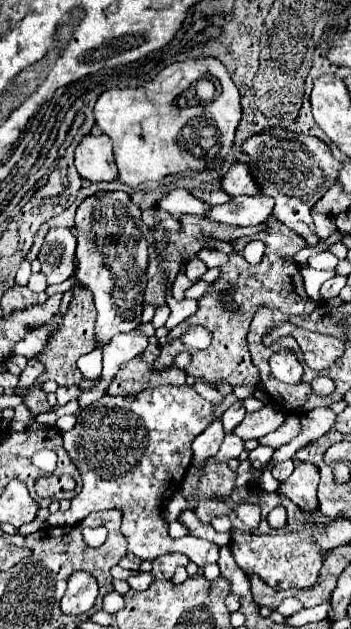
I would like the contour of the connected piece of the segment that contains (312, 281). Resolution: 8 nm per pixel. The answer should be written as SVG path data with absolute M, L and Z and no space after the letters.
M305 263L305 265L301 265L301 273L303 273L303 279L305 279L305 289L307 289L309 297L315 299L315 301L321 301L319 287L321 287L323 281L331 279L335 275L335 271L333 269L331 271L317 271L317 269L313 269Z

